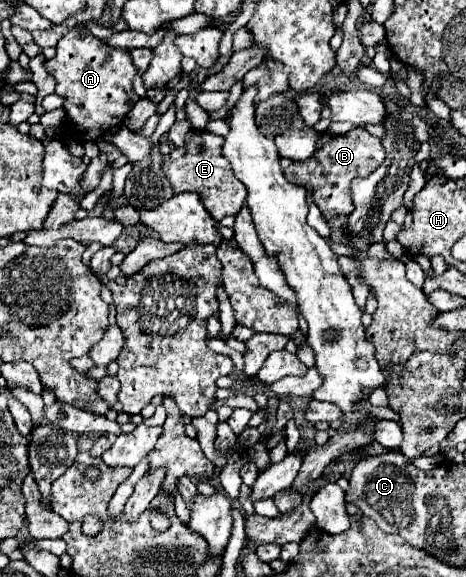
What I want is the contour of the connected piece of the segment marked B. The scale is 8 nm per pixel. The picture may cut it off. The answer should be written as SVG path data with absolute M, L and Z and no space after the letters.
M353 128L347 134L331 136L329 142L323 144L309 160L291 164L285 168L285 176L295 184L311 184L315 192L315 204L323 212L325 218L335 216L347 216L353 210L351 202L351 180L361 176L365 178L371 174L371 170L377 170L377 166L385 160L385 148L381 138L371 136L365 128Z

